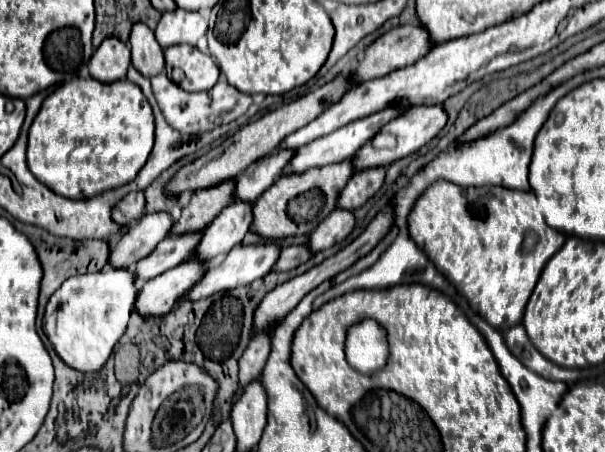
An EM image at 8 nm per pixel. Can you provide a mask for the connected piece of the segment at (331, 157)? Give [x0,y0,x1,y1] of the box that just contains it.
[283,110,403,174]

